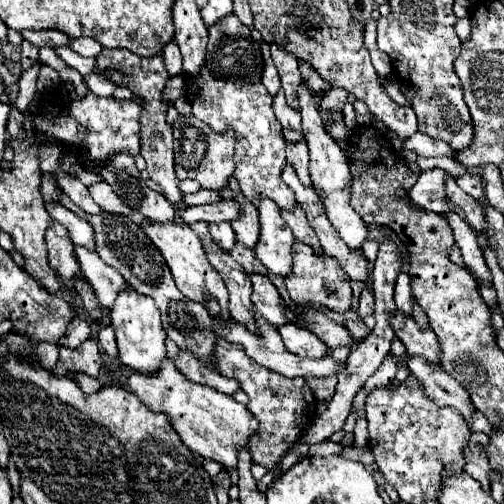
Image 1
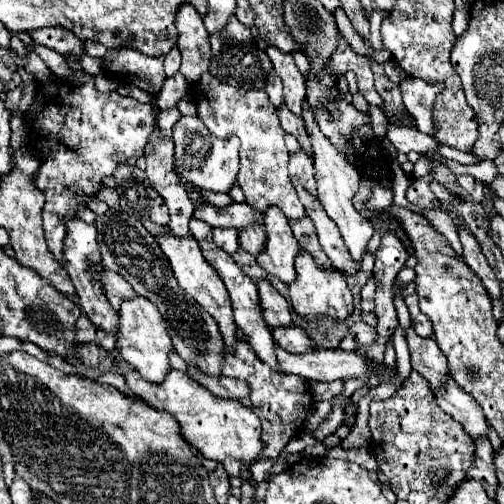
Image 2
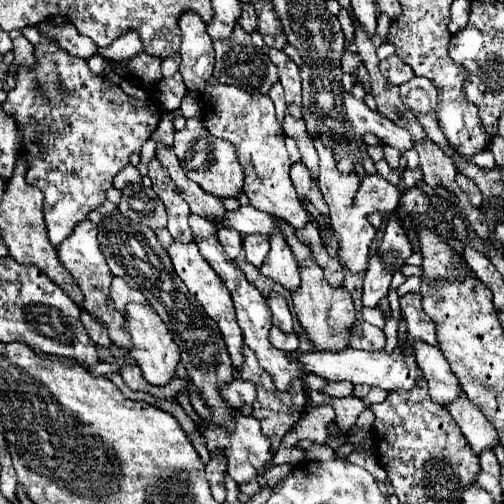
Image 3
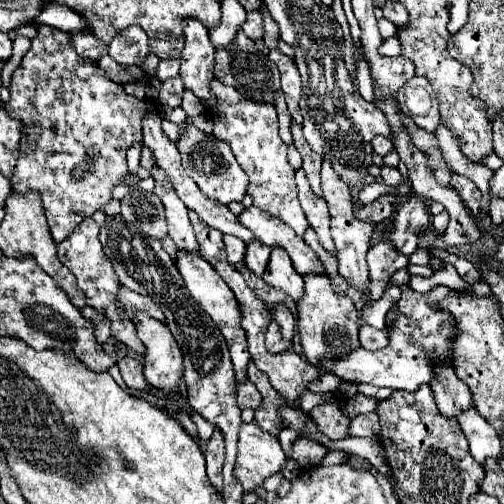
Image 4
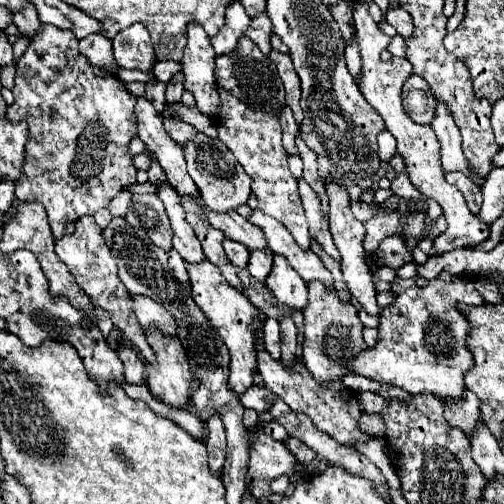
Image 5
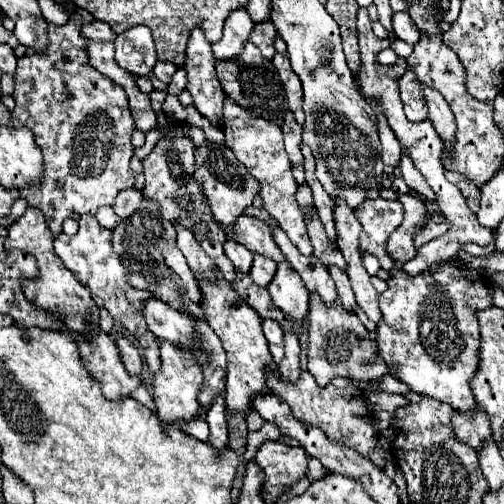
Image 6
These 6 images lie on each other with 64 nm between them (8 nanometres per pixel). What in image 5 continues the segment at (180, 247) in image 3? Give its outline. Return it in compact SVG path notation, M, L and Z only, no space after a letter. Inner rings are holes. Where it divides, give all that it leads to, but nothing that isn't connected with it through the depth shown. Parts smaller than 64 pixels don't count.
M208 260L204 264L192 266L186 264L188 274L190 274L190 284L192 284L192 298L198 304L198 308L206 314L210 324L216 328L220 338L230 350L230 380L228 386L230 390L242 398L242 394L254 386L254 374L258 374L258 346L256 346L256 324L258 324L258 308L250 304L250 300L232 288L224 276L220 276L220 270L212 266Z

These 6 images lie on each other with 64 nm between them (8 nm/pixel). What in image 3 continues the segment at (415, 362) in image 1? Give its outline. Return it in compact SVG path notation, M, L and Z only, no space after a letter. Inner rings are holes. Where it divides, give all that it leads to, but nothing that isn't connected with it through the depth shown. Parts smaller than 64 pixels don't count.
M466 396L464 400L458 400L456 404L448 404L446 410L452 414L456 424L462 428L462 434L466 436L476 456L480 456L484 450L494 450L494 446L498 444L498 434L494 426Z

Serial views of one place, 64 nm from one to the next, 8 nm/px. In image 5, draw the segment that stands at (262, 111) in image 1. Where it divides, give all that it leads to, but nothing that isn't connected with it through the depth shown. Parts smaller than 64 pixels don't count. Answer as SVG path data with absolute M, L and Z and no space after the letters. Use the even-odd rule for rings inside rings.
M220 90L220 98L222 98L222 110L220 110L220 116L216 118L218 138L232 150L236 160L244 166L246 174L254 180L252 192L258 198L258 208L264 214L280 220L294 236L300 248L310 250L308 224L306 224L300 194L298 194L298 182L288 170L288 154L282 146L280 120L276 116L268 116L264 112L256 112L248 108L244 102L236 100L236 96L232 96L230 92Z

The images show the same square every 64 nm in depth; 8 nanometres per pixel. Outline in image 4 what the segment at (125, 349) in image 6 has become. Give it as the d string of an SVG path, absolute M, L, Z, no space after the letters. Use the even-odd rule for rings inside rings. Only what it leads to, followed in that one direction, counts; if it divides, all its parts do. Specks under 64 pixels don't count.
M124 356L118 360L118 368L120 368L120 374L126 382L128 388L138 388L138 390L152 390L150 384L144 380L144 374L142 374L142 362L132 358L132 356Z

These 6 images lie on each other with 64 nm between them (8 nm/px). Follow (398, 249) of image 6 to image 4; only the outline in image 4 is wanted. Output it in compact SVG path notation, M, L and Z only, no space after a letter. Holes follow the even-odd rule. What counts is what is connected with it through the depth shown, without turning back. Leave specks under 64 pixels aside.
M380 240L376 246L368 250L368 270L370 270L370 302L378 300L388 280L398 268L408 266L408 256L404 256L390 240Z

